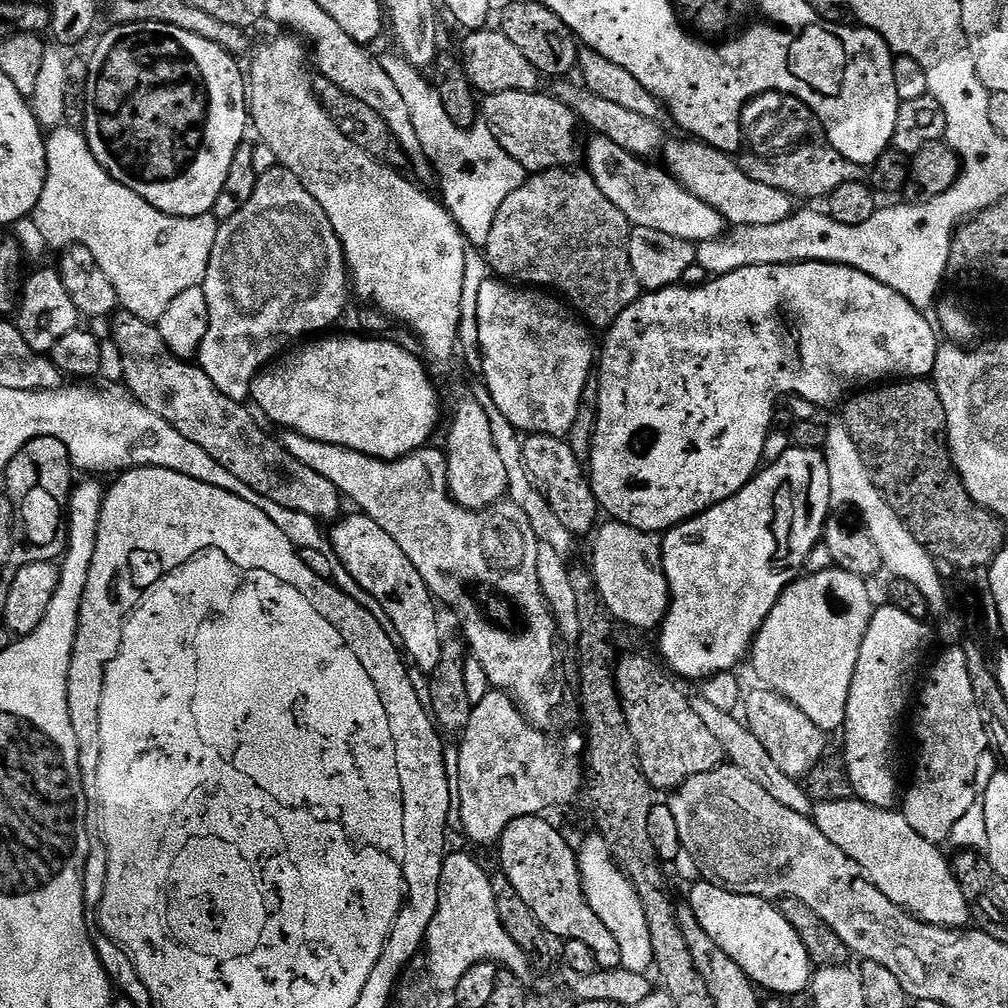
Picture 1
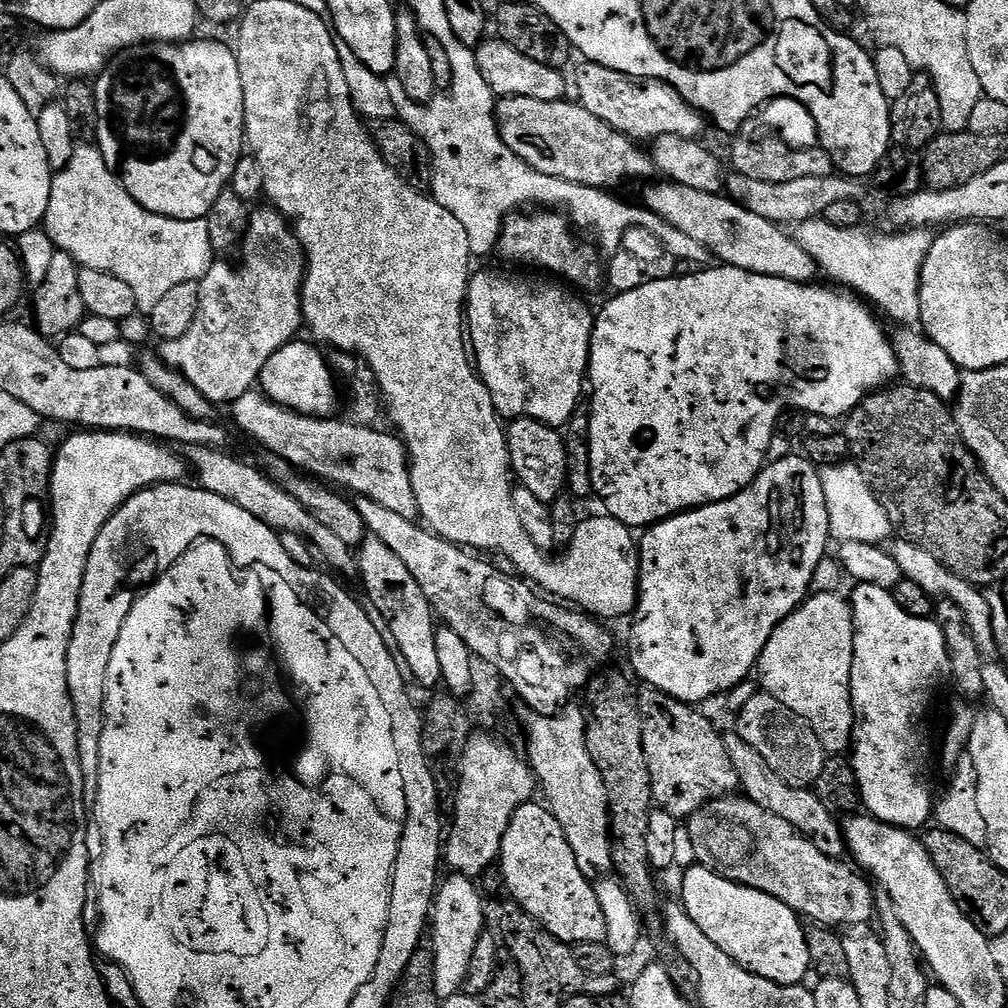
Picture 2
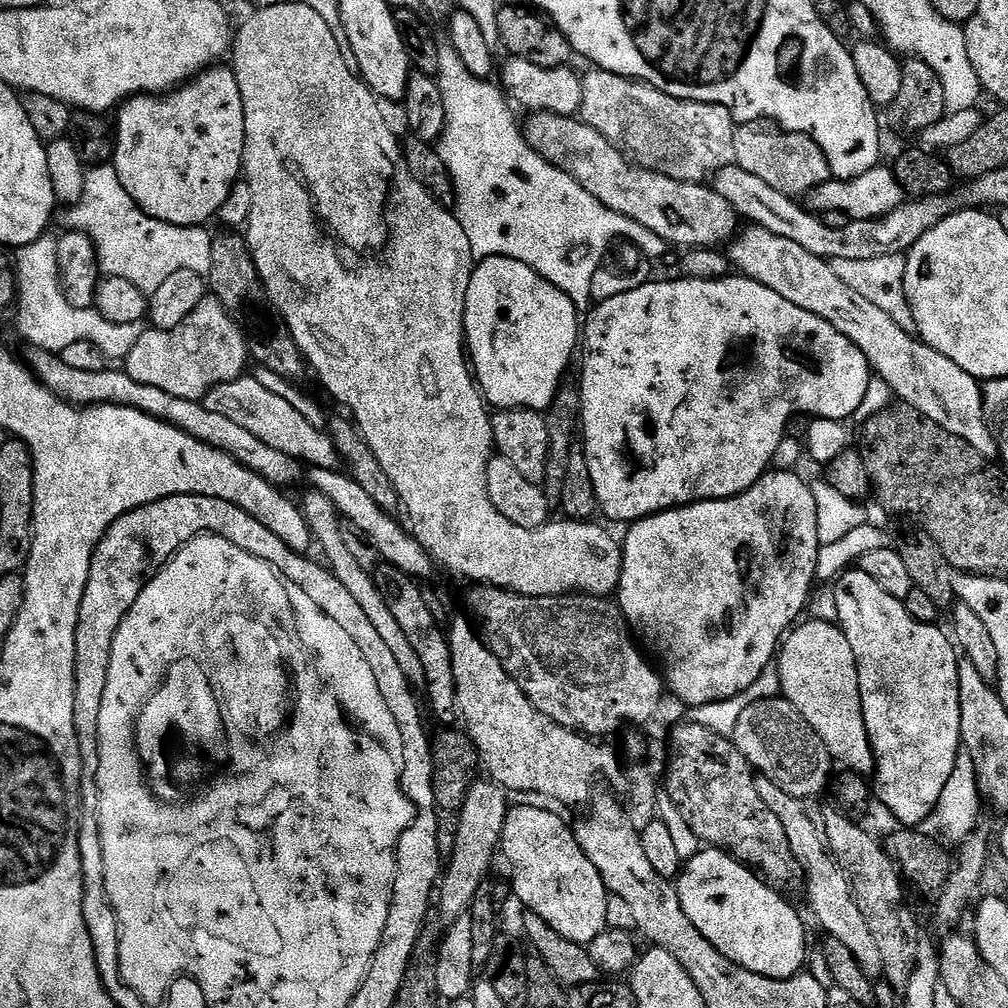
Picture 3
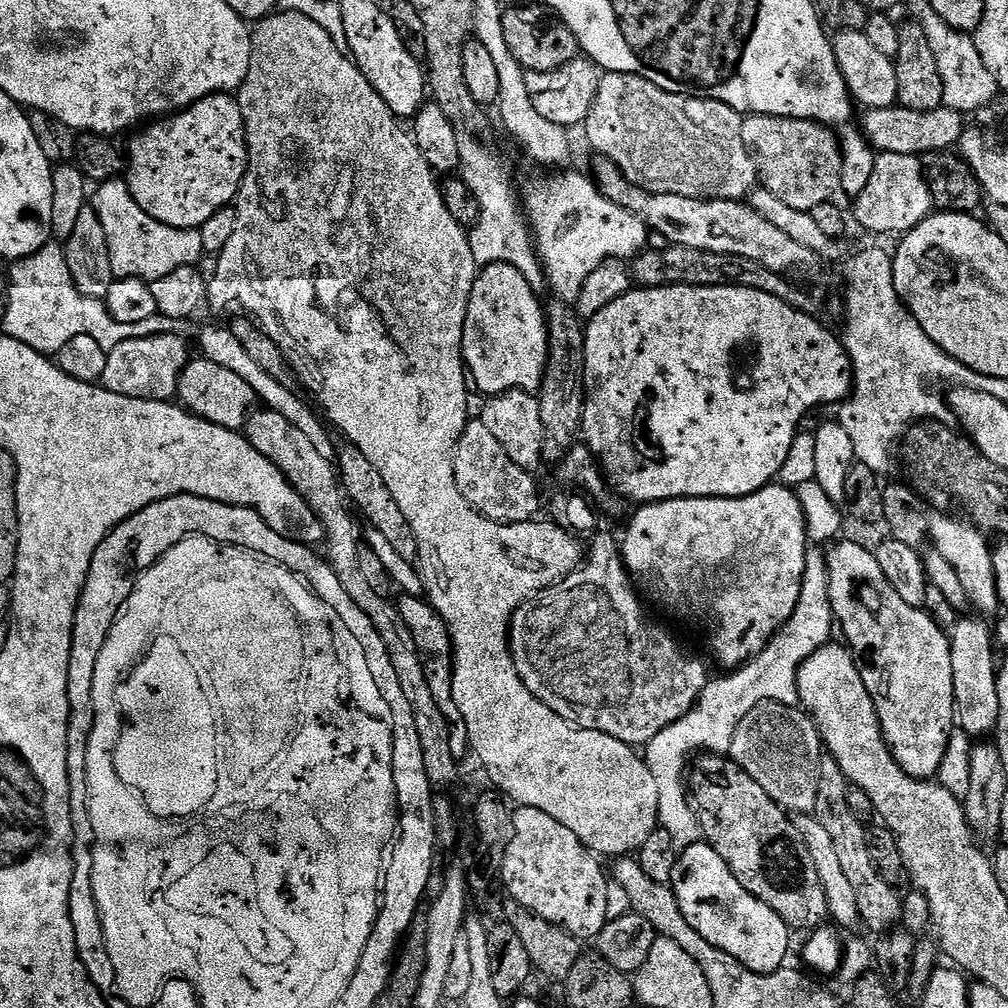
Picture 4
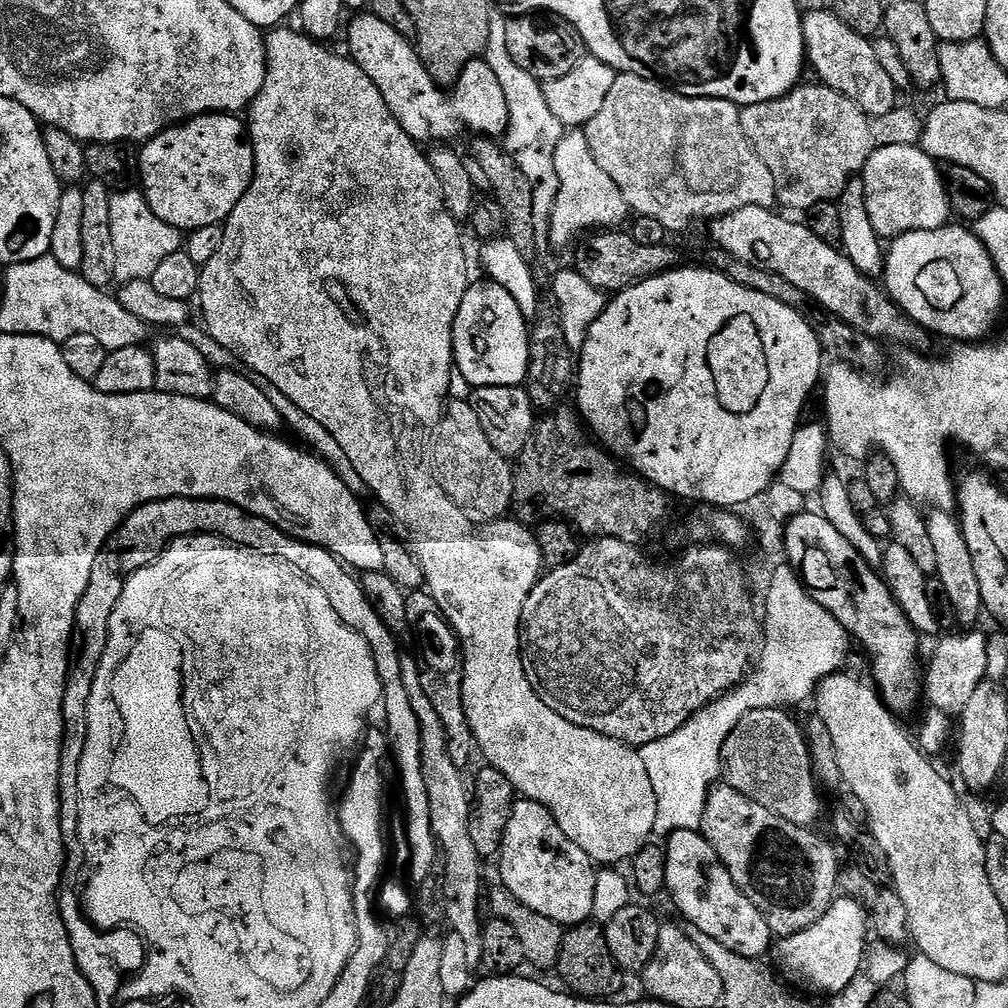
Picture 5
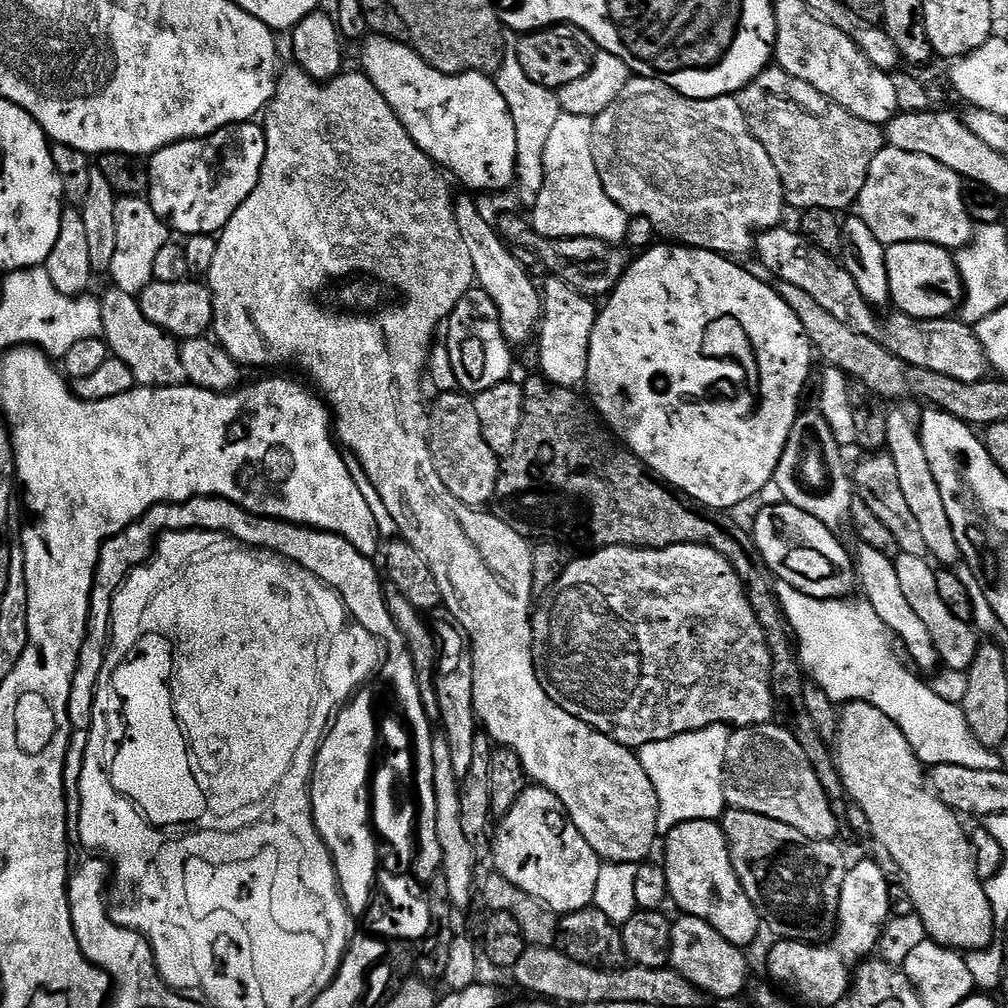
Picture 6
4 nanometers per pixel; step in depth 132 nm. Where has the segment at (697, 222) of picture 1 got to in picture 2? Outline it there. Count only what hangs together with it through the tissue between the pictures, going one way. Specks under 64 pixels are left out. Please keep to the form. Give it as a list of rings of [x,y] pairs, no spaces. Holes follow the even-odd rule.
[[[662,182],[664,184],[652,184],[644,192],[643,207],[647,208],[658,218],[662,218],[670,226],[682,230],[682,234],[687,234],[689,238],[694,238],[694,242],[702,242],[702,246],[713,257],[716,256],[721,265],[730,268],[741,268],[754,274],[766,274],[774,278],[786,278],[790,282],[807,284],[815,281],[818,276],[818,269],[814,258],[802,250],[802,246],[791,235],[788,236],[781,225],[770,222],[762,218],[762,214],[754,214],[746,210],[743,204],[729,198],[727,195],[714,193],[703,193],[702,190],[684,188],[680,184],[673,182]]]

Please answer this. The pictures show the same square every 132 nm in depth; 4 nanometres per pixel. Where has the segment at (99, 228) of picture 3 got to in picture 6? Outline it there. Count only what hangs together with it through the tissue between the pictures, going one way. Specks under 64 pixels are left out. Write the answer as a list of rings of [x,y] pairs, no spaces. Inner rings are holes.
[[[125,196],[117,199],[114,223],[118,225],[118,247],[114,250],[114,262],[110,269],[111,283],[118,290],[125,291],[126,294],[139,297],[141,290],[153,281],[154,258],[158,254],[158,250],[162,250],[162,246],[170,243],[170,229],[167,224],[162,222],[162,218],[158,218],[158,214],[154,214],[147,199],[138,196]]]

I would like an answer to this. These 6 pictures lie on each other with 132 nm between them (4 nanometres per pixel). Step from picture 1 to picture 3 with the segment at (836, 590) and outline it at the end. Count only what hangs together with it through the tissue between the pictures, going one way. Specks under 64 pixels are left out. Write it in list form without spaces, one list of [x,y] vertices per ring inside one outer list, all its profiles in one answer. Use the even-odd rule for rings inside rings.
[[[808,618],[793,627],[779,649],[778,671],[783,699],[791,702],[794,710],[814,726],[818,738],[826,742],[826,750],[833,761],[850,772],[871,773],[876,760],[862,718],[858,666],[854,650],[850,650],[850,642],[839,623]]]

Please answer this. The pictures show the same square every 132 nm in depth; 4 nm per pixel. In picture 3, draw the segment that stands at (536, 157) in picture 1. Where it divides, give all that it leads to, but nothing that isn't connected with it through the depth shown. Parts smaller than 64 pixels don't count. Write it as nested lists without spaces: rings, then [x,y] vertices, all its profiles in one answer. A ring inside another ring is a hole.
[[[538,112],[527,118],[529,120],[525,119],[522,124],[524,137],[535,152],[558,166],[558,170],[570,174],[570,178],[594,194],[602,206],[626,218],[634,218],[634,222],[646,226],[646,230],[654,230],[654,234],[668,245],[684,250],[716,248],[727,245],[737,235],[742,224],[740,216],[734,206],[707,183],[687,184],[640,167],[621,149],[602,138],[594,126],[579,118],[559,116],[553,112]]]

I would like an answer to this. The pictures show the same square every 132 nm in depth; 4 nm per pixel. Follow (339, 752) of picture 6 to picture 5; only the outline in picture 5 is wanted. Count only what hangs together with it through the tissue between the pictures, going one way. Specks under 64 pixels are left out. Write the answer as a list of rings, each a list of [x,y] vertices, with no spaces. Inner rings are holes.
[[[374,730],[367,731],[364,736],[365,738],[365,747],[356,760],[341,800],[340,797],[338,800],[338,819],[343,839],[350,845],[351,851],[352,848],[356,851],[356,864],[354,860],[354,892],[357,897],[361,896],[373,884],[380,869],[380,864],[386,857],[386,851],[384,851],[384,800],[386,804],[386,792],[384,796],[384,788],[386,788],[386,781],[382,779],[379,773],[379,767],[380,763],[386,760],[388,756],[384,752],[384,741]]]

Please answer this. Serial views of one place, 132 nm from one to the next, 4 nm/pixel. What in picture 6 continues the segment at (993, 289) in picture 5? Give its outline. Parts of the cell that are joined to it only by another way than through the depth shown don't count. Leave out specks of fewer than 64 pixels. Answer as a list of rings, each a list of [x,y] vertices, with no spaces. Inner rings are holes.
[[[902,242],[885,247],[886,274],[890,278],[891,303],[907,316],[919,320],[942,320],[951,317],[959,309],[964,299],[964,279],[960,276],[960,268],[956,264],[956,256],[947,248],[939,248],[937,244],[926,242]]]

